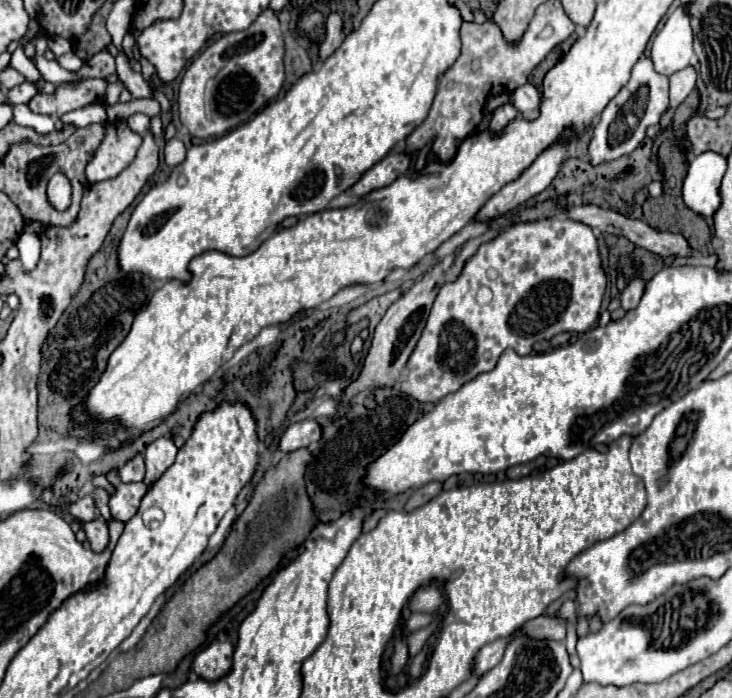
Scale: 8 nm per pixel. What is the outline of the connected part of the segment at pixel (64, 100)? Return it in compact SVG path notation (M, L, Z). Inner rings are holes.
M82 78L76 82L58 84L54 94L44 94L44 92L36 94L28 102L28 106L32 112L60 118L70 110L78 110L88 104L102 102L106 88L108 88L108 82L104 78Z

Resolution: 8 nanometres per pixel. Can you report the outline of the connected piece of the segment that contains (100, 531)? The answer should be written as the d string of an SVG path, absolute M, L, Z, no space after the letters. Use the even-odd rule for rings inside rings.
M100 516L96 520L84 522L84 532L94 552L102 552L108 546L108 524Z

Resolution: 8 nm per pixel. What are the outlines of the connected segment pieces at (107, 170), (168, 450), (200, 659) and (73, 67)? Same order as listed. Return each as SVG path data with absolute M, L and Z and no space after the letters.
M114 120L106 124L104 138L86 166L86 178L90 184L118 176L136 156L142 144L142 136L132 132L126 120Z
M156 438L152 444L146 446L144 452L144 460L146 460L146 478L144 482L148 487L152 482L156 482L156 478L160 478L160 474L164 474L164 470L168 470L172 466L172 462L176 460L178 448L174 446L172 438Z
M212 640L204 650L200 650L194 656L192 668L196 670L198 676L206 680L218 680L232 666L232 652L234 652L234 646L228 640L226 642Z
M74 52L62 54L62 56L56 57L56 60L64 70L70 70L70 72L76 72L82 66L82 60Z

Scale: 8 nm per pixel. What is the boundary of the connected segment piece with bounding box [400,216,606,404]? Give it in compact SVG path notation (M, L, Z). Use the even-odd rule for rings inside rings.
M562 216L562 218L542 218L542 220L534 220L534 222L516 222L516 224L506 226L504 230L500 230L500 234L498 234L494 240L484 242L484 244L478 248L478 252L476 252L470 260L466 260L462 272L456 276L454 282L444 284L442 290L438 292L438 296L436 296L436 300L434 300L434 306L432 306L432 312L430 312L428 322L426 322L426 328L424 328L418 344L416 344L416 348L414 348L410 360L408 360L408 376L406 376L406 380L402 382L402 386L400 386L402 394L406 394L406 396L410 396L410 398L414 398L414 400L418 400L418 402L432 402L432 404L434 404L434 402L438 402L440 398L444 398L444 394L456 392L464 382L472 380L474 376L492 370L492 368L496 366L496 362L498 362L498 356L500 356L506 348L512 348L516 354L526 356L526 354L532 352L532 346L534 346L534 342L538 342L538 340L552 340L554 336L558 336L558 334L562 334L562 332L586 332L586 330L590 330L590 328L596 326L596 322L598 322L598 314L600 314L600 304L602 304L604 290L606 290L606 276L604 276L604 272L602 272L598 242L596 242L596 236L594 236L594 232L592 232L590 226L586 226L586 224L582 224L582 222L574 222L574 220L564 218L564 216ZM480 286L488 286L488 288L492 290L492 294L494 294L492 300L490 300L488 304L484 304L484 306L476 302L476 292L480 290Z

